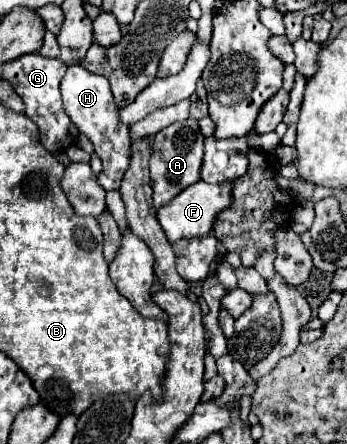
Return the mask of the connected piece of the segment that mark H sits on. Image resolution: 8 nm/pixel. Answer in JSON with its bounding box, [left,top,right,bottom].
[61,65,131,191]

